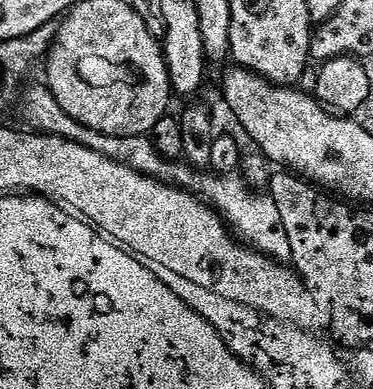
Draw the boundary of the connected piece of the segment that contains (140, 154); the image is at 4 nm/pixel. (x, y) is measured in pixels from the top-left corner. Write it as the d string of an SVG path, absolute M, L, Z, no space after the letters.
M44 83L32 85L26 88L21 97L18 113L24 121L23 126L35 134L44 134L60 136L61 139L76 141L77 144L84 145L101 155L108 157L110 160L123 164L133 171L140 172L152 179L158 179L170 186L178 186L182 190L195 190L197 172L190 166L165 161L165 159L156 150L155 145L149 139L149 136L137 135L136 137L112 137L110 134L100 134L98 130L88 129L76 121L75 118L69 117L56 101L55 97Z

